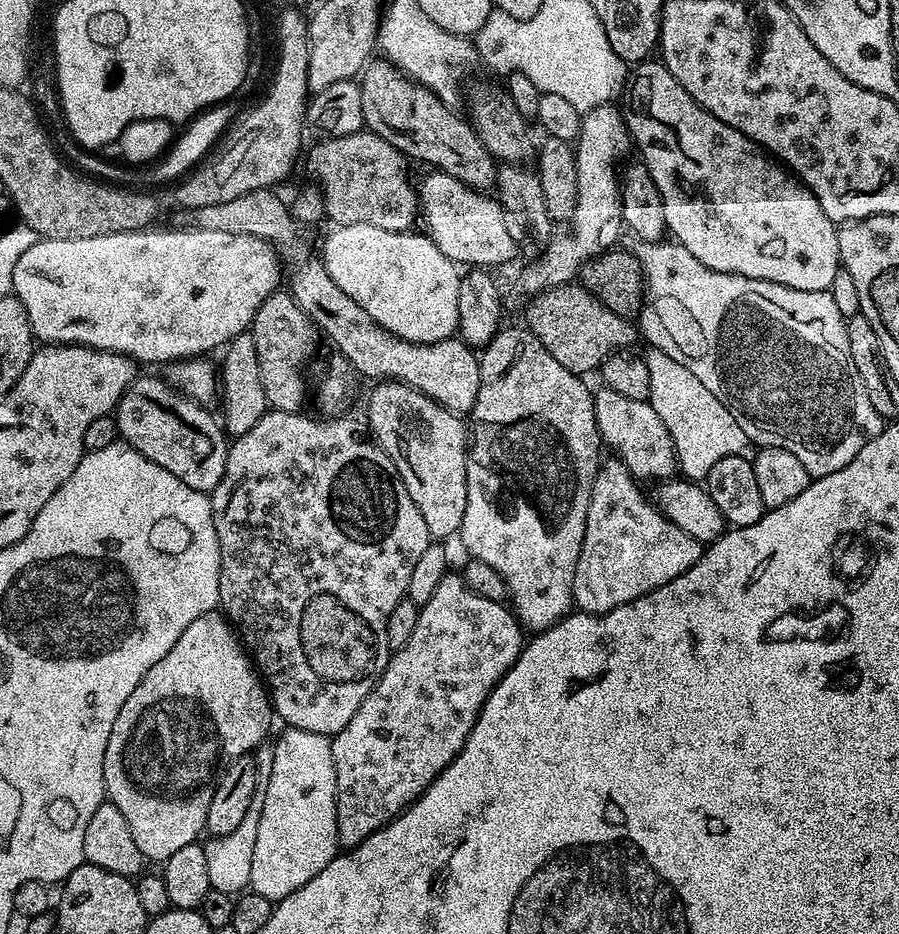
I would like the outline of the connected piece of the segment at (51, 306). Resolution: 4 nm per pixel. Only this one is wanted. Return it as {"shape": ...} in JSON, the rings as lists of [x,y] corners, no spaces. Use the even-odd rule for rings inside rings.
{"shape":[[[193,227],[189,232],[156,232],[157,230],[141,230],[138,232],[115,232],[114,234],[106,234],[98,238],[70,238],[69,240],[45,240],[37,239],[34,246],[30,246],[30,250],[26,250],[22,254],[22,258],[18,258],[18,266],[14,266],[14,278],[12,279],[12,291],[14,295],[20,299],[22,306],[26,306],[26,314],[30,318],[30,326],[32,327],[32,335],[37,341],[43,342],[45,345],[50,344],[85,344],[88,348],[97,348],[98,350],[106,350],[107,352],[120,352],[124,356],[131,356],[133,361],[144,364],[161,364],[167,366],[174,360],[187,360],[189,358],[200,358],[205,354],[212,354],[217,350],[223,349],[238,334],[249,331],[252,326],[254,314],[258,314],[258,306],[262,306],[262,302],[266,302],[266,298],[270,298],[270,294],[277,291],[282,284],[282,261],[275,248],[271,244],[267,244],[262,238],[254,238],[246,234],[222,234],[222,230],[198,230]]]}

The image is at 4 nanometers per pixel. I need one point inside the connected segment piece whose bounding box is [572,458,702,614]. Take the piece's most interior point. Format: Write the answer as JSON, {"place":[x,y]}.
{"place":[630,548]}

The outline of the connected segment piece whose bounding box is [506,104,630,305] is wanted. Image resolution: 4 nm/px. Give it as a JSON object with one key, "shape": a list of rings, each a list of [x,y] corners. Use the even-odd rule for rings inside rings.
{"shape":[[[603,104],[594,110],[583,113],[580,122],[580,134],[574,141],[576,149],[576,165],[578,166],[578,194],[574,214],[570,221],[572,229],[569,232],[553,235],[552,241],[544,247],[543,252],[535,257],[534,262],[528,262],[528,265],[520,272],[520,277],[512,284],[512,289],[507,289],[506,300],[512,304],[523,305],[526,298],[537,296],[539,292],[550,288],[556,288],[559,284],[571,284],[580,275],[580,268],[590,258],[601,256],[603,252],[615,249],[617,247],[616,239],[620,232],[625,231],[624,215],[622,214],[622,202],[620,201],[620,182],[618,179],[618,168],[616,172],[616,163],[630,152],[630,137],[628,126],[624,122],[623,111],[612,104]]]}

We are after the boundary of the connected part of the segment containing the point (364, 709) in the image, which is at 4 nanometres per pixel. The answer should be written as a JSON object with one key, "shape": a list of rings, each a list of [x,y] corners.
{"shape":[[[449,574],[438,582],[430,602],[420,605],[418,626],[414,626],[410,642],[389,655],[386,670],[362,706],[358,706],[358,714],[346,722],[338,735],[331,737],[341,849],[357,848],[367,836],[377,832],[383,824],[389,824],[450,766],[452,759],[464,749],[466,738],[494,686],[520,657],[526,643],[523,634],[511,607],[472,592],[463,575]]]}

